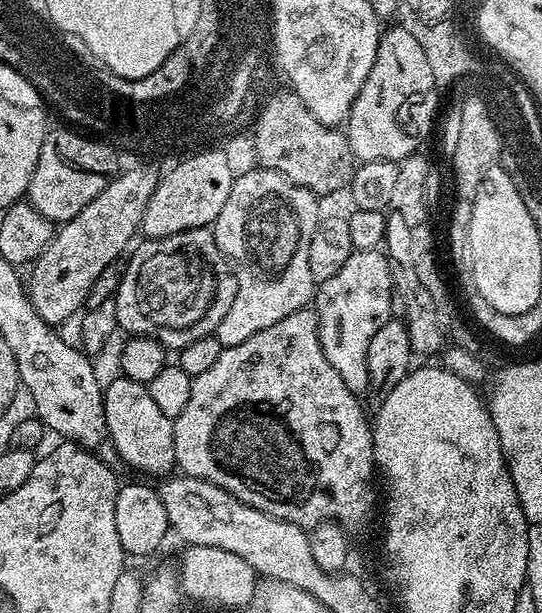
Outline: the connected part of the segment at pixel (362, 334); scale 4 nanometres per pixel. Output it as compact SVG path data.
M383 249L355 251L346 264L342 264L330 280L319 283L315 291L314 309L322 352L326 352L326 360L334 364L338 376L346 380L346 388L354 395L367 391L366 348L370 348L370 336L392 317L392 292L392 265Z

